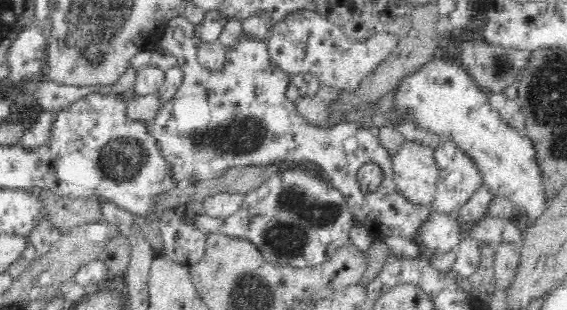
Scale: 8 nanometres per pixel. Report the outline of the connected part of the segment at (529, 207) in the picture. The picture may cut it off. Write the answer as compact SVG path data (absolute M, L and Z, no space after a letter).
M435 58L402 79L395 90L394 108L409 110L422 129L430 130L438 138L450 138L468 152L493 196L504 194L516 206L524 208L524 219L536 218L538 222L549 207L532 140L524 132L507 127L489 103L489 94L458 63Z

